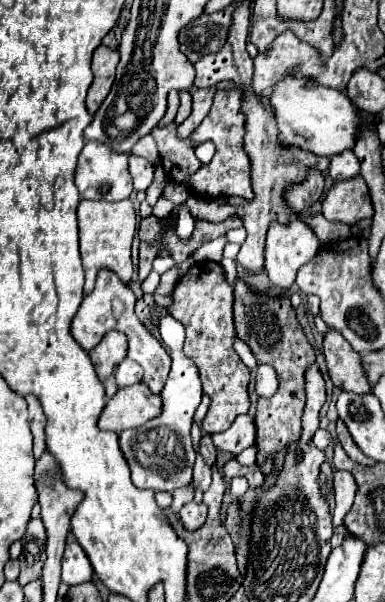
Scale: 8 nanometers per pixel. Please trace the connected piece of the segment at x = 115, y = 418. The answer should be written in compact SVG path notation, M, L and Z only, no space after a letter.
M146 383L122 387L112 399L108 399L98 427L110 429L114 433L120 433L124 429L136 429L148 419L160 415L160 407L160 395L152 393Z

